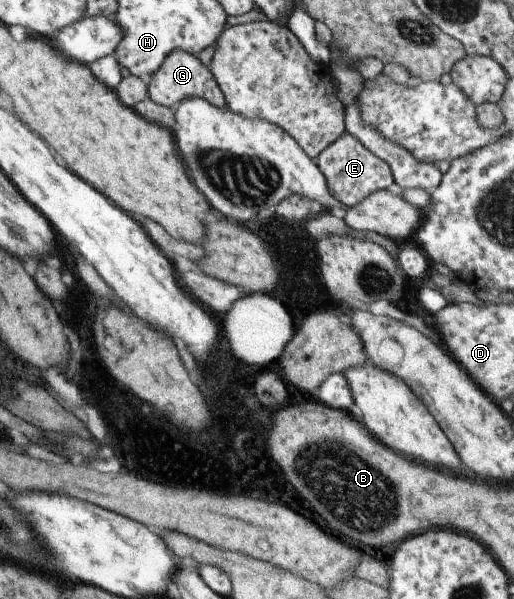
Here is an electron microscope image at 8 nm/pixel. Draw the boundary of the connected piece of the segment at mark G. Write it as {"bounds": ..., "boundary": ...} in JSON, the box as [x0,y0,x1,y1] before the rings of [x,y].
{"bounds":[146,50,225,109],"boundary":[[[172,50],[170,54],[166,54],[162,64],[150,74],[146,88],[150,100],[160,106],[166,106],[166,108],[174,109],[182,98],[188,98],[188,96],[202,98],[202,100],[210,102],[212,106],[225,106],[223,94],[220,92],[214,76],[210,74],[209,68],[204,66],[194,54],[188,54],[186,50]]]}

